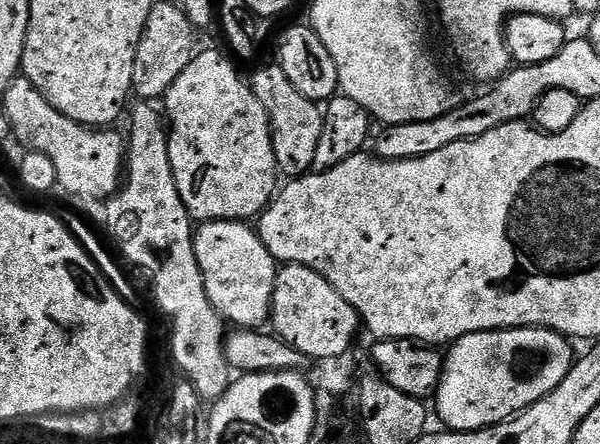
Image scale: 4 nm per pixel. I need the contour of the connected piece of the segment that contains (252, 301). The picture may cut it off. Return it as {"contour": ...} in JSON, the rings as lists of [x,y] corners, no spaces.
{"contour":[[[212,221],[193,232],[196,265],[204,277],[208,301],[227,324],[238,329],[262,329],[270,323],[272,297],[276,289],[279,262],[273,250],[246,221]]]}

